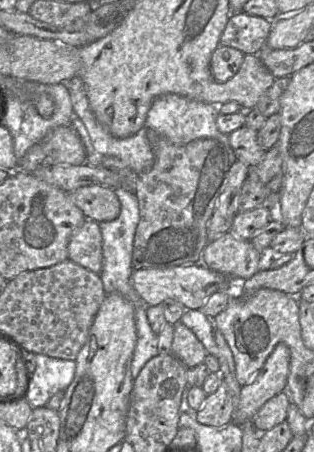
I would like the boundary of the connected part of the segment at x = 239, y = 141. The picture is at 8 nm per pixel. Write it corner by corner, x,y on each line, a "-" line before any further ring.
242,126
230,133
228,138
237,160
248,167
256,167
262,161
266,150
258,143
257,131

